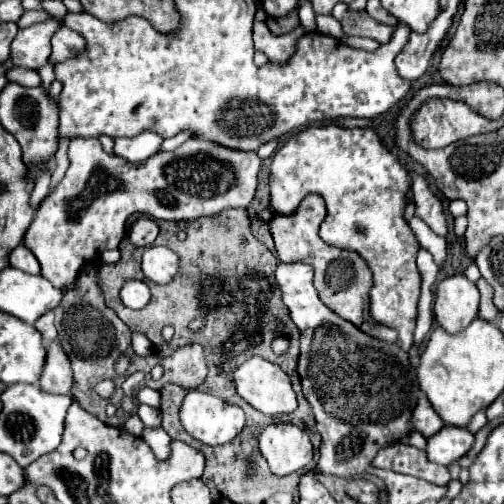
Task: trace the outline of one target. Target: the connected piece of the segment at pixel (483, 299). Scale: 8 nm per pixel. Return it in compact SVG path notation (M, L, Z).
M478 279L478 291L480 291L480 307L478 307L478 317L486 319L486 321L494 321L498 315L498 309L492 305L492 287L484 281Z

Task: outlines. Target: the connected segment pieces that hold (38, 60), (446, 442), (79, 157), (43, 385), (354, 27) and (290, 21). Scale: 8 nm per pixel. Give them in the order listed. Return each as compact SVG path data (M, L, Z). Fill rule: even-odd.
M46 19L28 29L20 29L12 43L12 63L26 69L40 69L46 65L52 51L50 41L58 27L62 27L60 19Z
M444 425L438 433L426 439L426 457L438 465L458 461L474 443L474 435L466 427Z
M76 137L69 143L68 159L70 167L66 175L40 203L24 237L24 245L36 255L42 267L42 277L46 277L58 289L66 289L66 285L70 285L72 279L80 273L84 263L98 259L106 249L118 247L126 233L128 215L146 213L154 219L190 221L204 215L216 215L228 207L248 207L254 197L260 171L260 157L256 151L230 151L230 147L222 147L198 137L190 137L174 151L158 151L156 155L136 165L114 153L106 153L97 138Z
M52 341L46 349L46 363L44 363L42 375L38 379L38 385L42 391L48 391L48 393L70 395L72 369L70 369L70 361L58 341Z
M338 3L332 9L332 15L342 23L342 31L346 35L358 35L358 37L370 37L378 43L388 43L394 35L394 27L382 25L378 21L374 21L366 11L358 11L358 13L350 13L346 3Z
M298 7L287 17L288 18L268 19L267 25L269 29L277 35L285 34L296 29L299 26Z

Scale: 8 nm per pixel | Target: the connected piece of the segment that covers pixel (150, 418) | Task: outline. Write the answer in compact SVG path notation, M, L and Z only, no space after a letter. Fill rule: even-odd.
M138 405L136 413L138 413L138 417L142 419L142 423L144 423L146 427L158 427L160 421L162 421L160 411L154 409L154 407L150 407L150 405Z

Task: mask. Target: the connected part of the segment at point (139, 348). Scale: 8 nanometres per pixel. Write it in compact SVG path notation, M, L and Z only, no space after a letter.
M132 333L132 349L136 355L150 355L152 353L152 345L146 339L146 335L140 333Z

